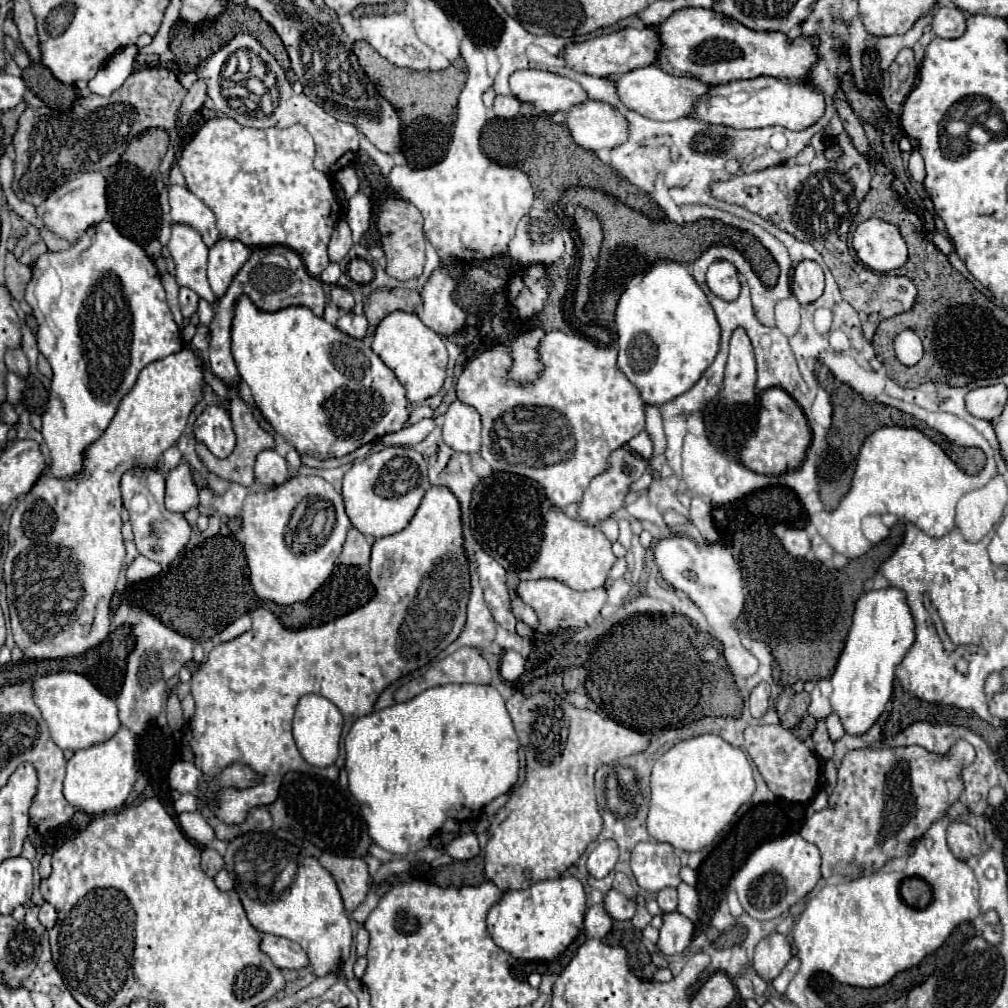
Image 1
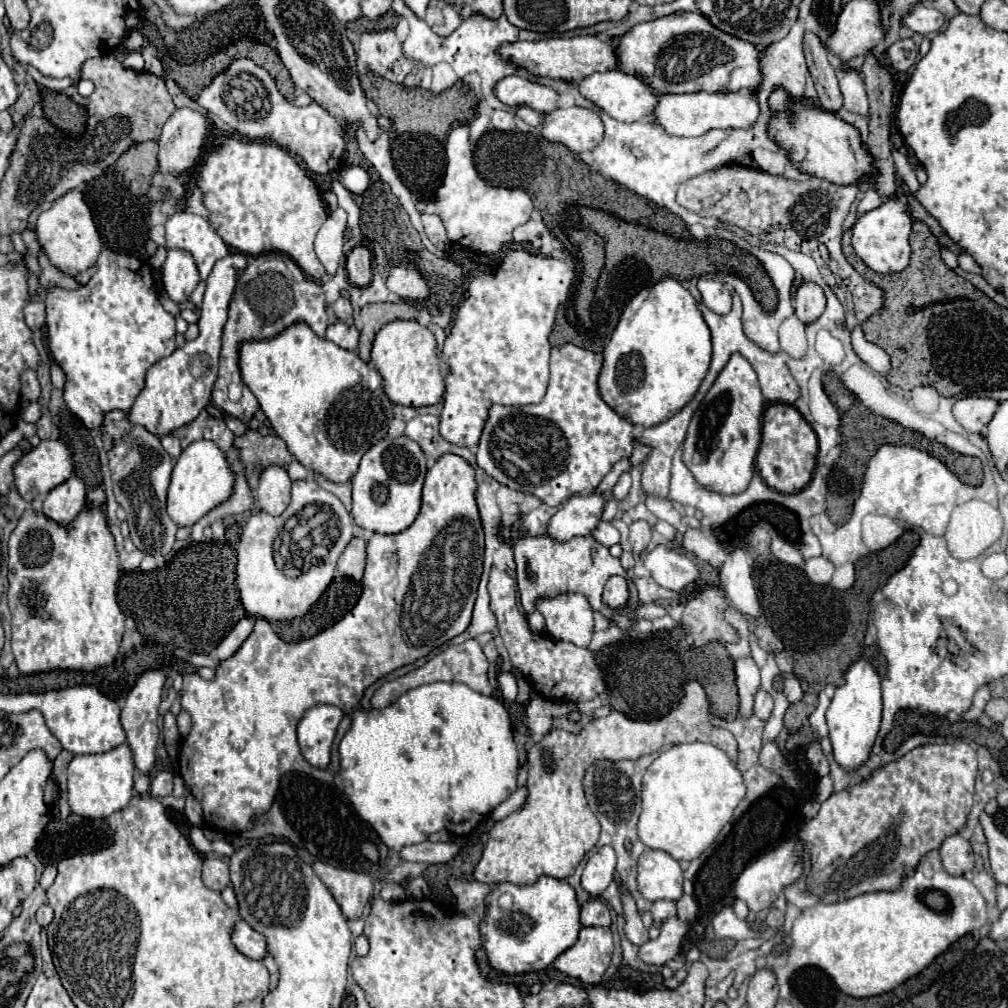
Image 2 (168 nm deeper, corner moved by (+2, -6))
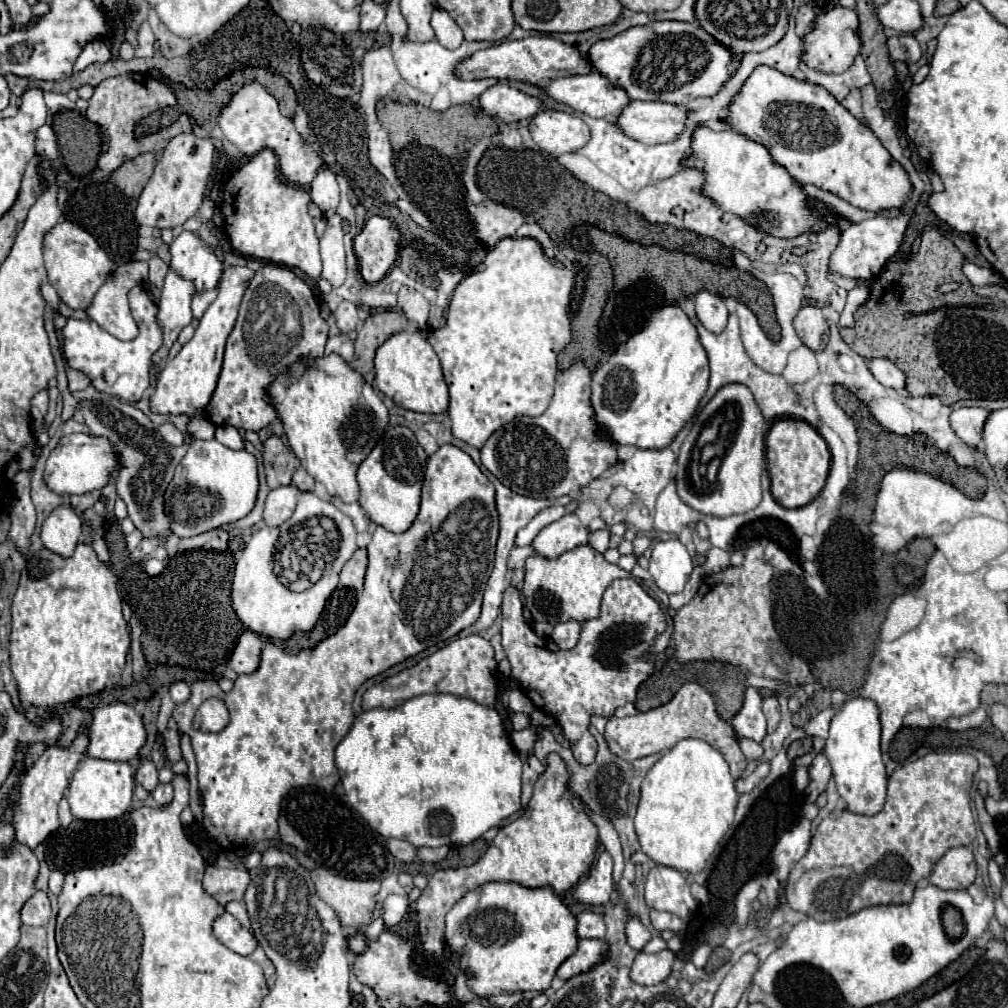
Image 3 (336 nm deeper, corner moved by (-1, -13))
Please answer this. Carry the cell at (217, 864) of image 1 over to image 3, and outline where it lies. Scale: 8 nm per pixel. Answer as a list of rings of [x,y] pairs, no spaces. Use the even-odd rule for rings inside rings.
[[[210,865],[204,873],[204,889],[222,905],[228,901],[240,901],[250,883],[250,875],[244,867],[216,867]]]

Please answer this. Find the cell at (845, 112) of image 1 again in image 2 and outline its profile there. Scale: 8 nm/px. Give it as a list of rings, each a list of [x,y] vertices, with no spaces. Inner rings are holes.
[[[805,32],[805,36],[803,36],[803,52],[805,52],[805,58],[807,58],[807,66],[809,66],[809,72],[813,76],[821,106],[825,110],[837,112],[843,106],[843,94],[839,90],[839,84],[837,84],[835,68],[829,62],[827,50],[821,44],[817,34]]]

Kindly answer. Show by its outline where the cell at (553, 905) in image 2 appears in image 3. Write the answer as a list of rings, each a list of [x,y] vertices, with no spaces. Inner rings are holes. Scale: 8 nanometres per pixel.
[[[484,883],[468,891],[446,915],[446,941],[458,955],[460,951],[464,953],[464,967],[474,975],[468,979],[468,985],[482,997],[514,991],[544,991],[550,987],[556,969],[578,949],[576,917],[562,897],[552,887],[528,889],[518,883]]]

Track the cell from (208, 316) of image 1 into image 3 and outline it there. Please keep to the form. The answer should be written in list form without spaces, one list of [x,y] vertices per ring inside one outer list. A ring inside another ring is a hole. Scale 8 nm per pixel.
[[[182,231],[170,243],[170,267],[182,277],[190,279],[198,291],[208,291],[218,285],[224,263],[218,259],[214,247],[192,231]]]

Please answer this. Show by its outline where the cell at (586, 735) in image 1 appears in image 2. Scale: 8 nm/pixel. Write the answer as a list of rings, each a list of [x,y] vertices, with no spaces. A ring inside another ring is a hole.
[[[689,680],[683,696],[669,710],[669,714],[655,720],[633,720],[613,710],[605,718],[591,720],[579,736],[565,730],[551,730],[541,742],[527,752],[529,778],[527,802],[511,816],[499,820],[491,832],[473,878],[483,884],[511,882],[517,886],[535,884],[541,876],[565,880],[573,874],[583,856],[595,846],[599,838],[599,820],[591,812],[583,792],[583,776],[591,760],[637,760],[663,746],[681,742],[711,742],[721,748],[731,762],[737,760],[737,740],[725,728],[711,724],[709,702],[703,686]]]

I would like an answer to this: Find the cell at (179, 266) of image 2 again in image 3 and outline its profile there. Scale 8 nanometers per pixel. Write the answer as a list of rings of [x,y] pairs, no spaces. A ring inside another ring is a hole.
[[[174,269],[168,271],[168,275],[164,279],[162,297],[158,303],[158,321],[164,329],[164,345],[154,355],[152,381],[158,375],[160,363],[166,359],[168,349],[176,341],[178,333],[182,331],[182,327],[186,327],[192,321],[190,303],[192,303],[194,293],[196,293],[196,287],[194,287],[194,283],[190,283],[190,279],[182,279],[182,275],[178,275]]]

